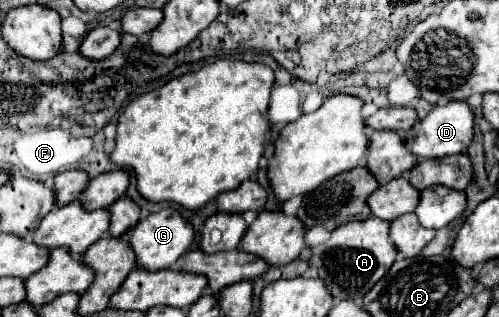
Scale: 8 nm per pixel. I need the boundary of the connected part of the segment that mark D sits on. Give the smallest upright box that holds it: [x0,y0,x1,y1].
[406,100,474,158]

